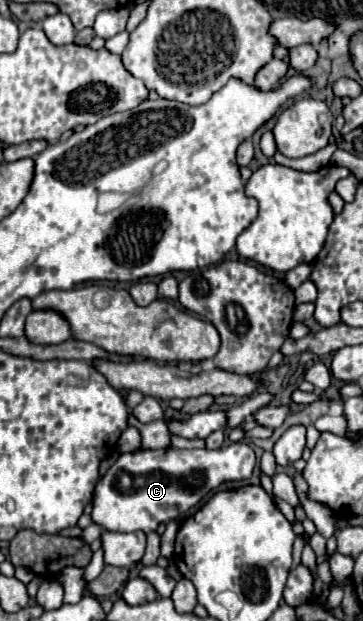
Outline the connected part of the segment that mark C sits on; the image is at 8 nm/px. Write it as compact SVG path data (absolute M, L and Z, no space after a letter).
M234 442L218 450L136 450L122 454L96 484L92 520L114 532L152 532L160 524L178 520L194 510L206 496L226 482L242 482L256 468L254 450L246 442Z

